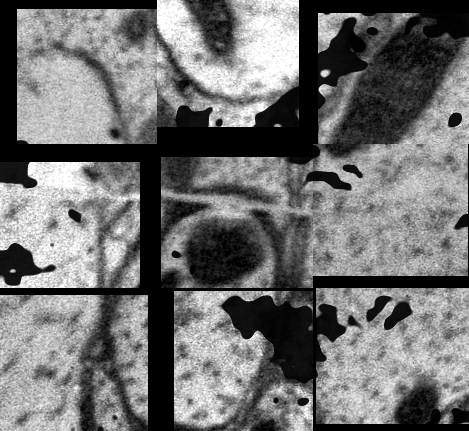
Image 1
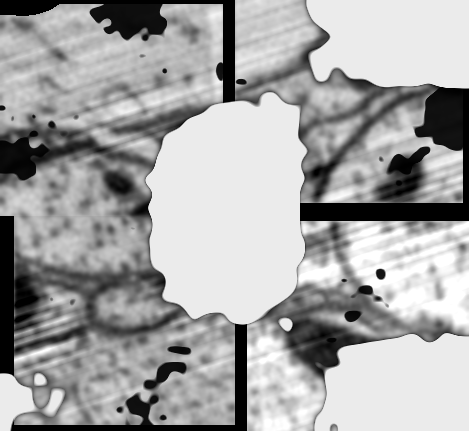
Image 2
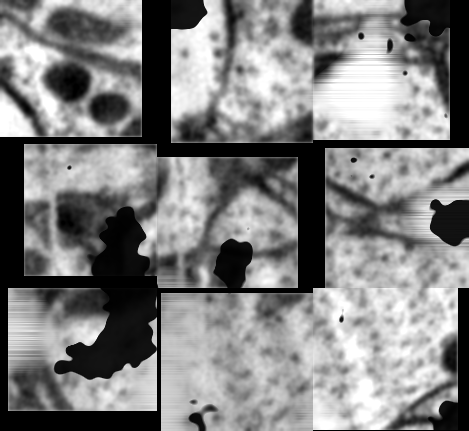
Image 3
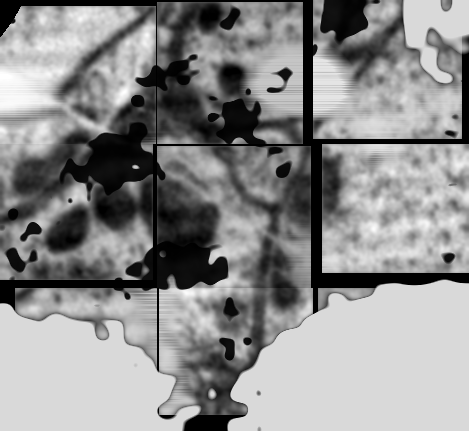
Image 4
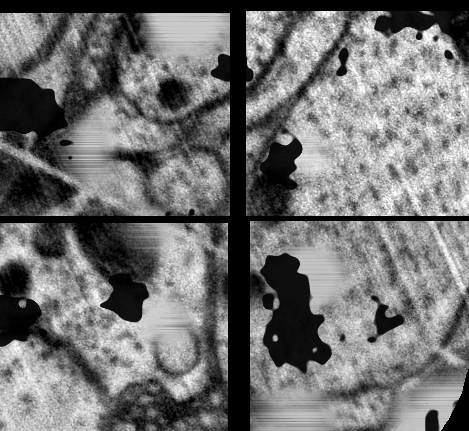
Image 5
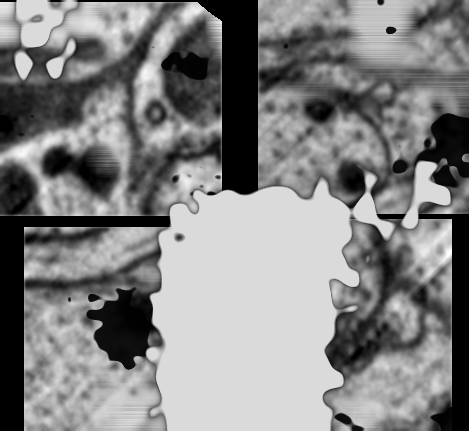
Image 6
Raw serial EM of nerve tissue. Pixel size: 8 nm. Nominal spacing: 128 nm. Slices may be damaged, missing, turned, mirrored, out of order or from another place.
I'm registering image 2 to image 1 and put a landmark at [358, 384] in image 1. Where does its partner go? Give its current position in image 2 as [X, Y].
[79, 395]

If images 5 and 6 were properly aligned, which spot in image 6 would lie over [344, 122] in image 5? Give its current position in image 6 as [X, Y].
[60, 336]

